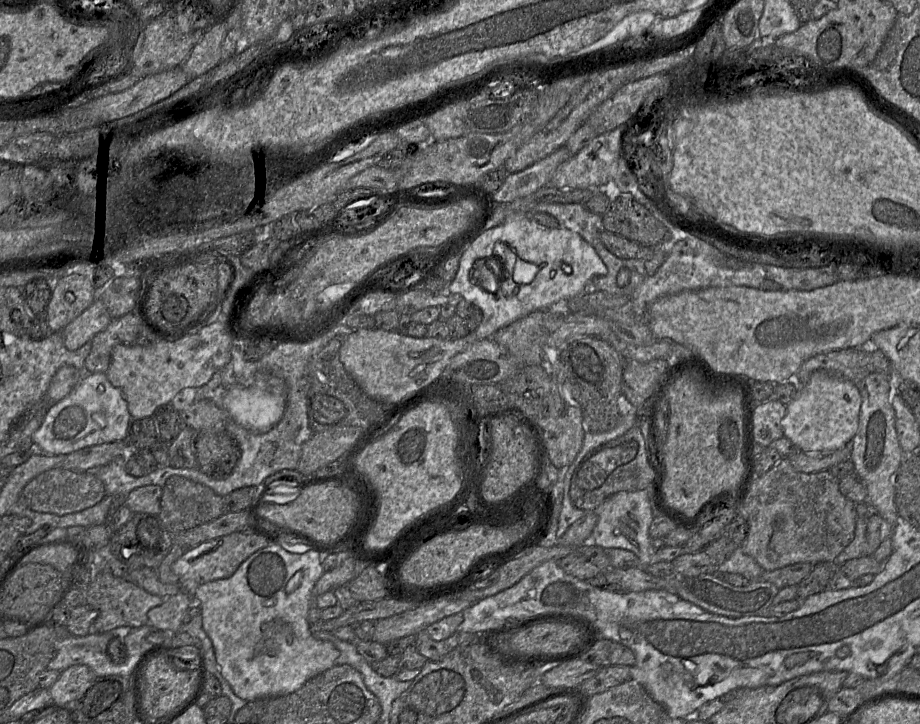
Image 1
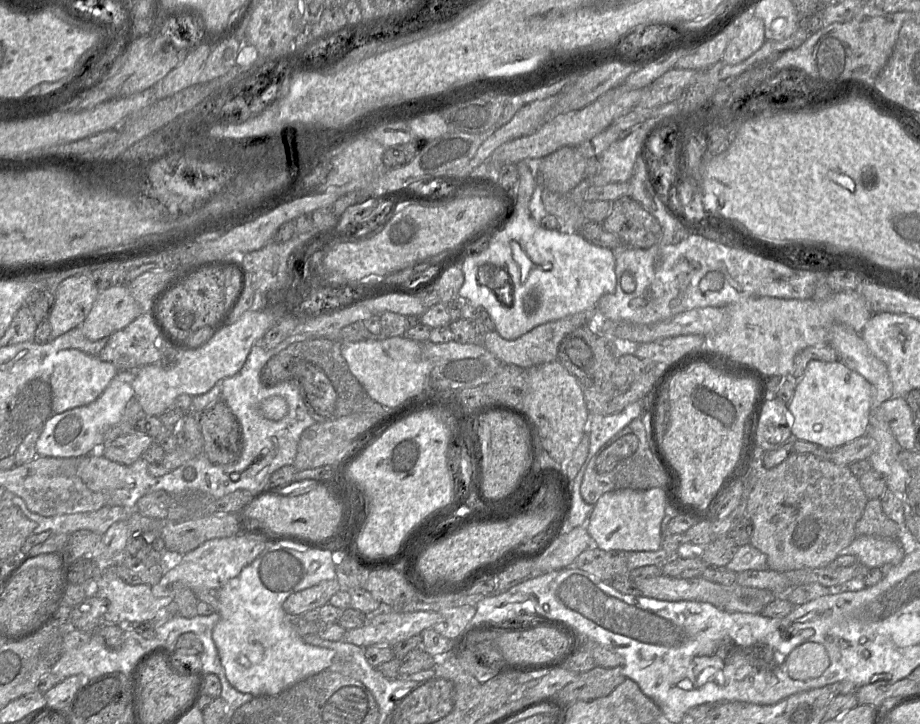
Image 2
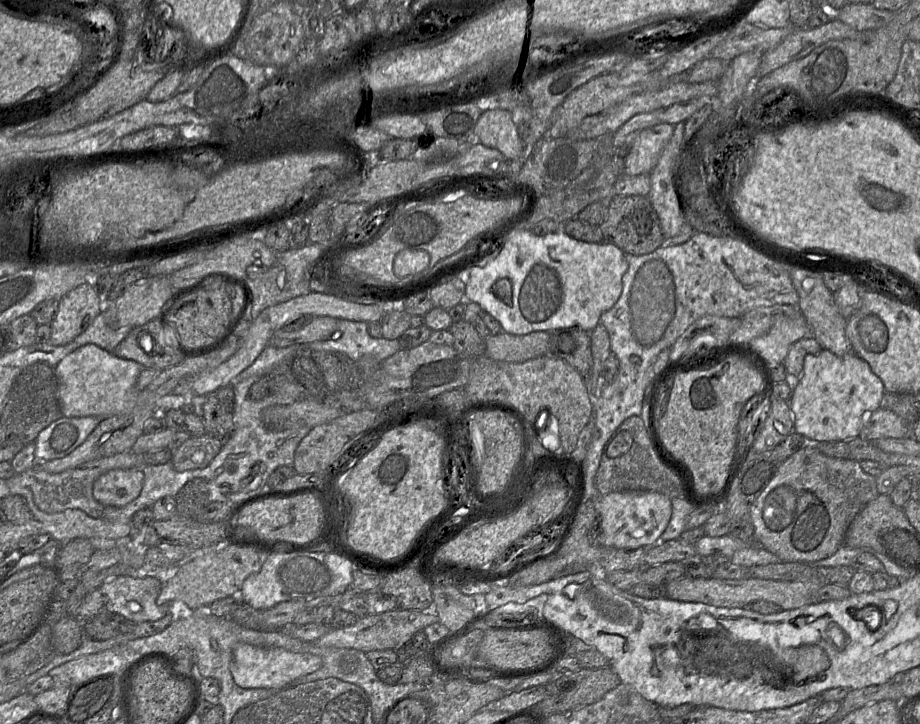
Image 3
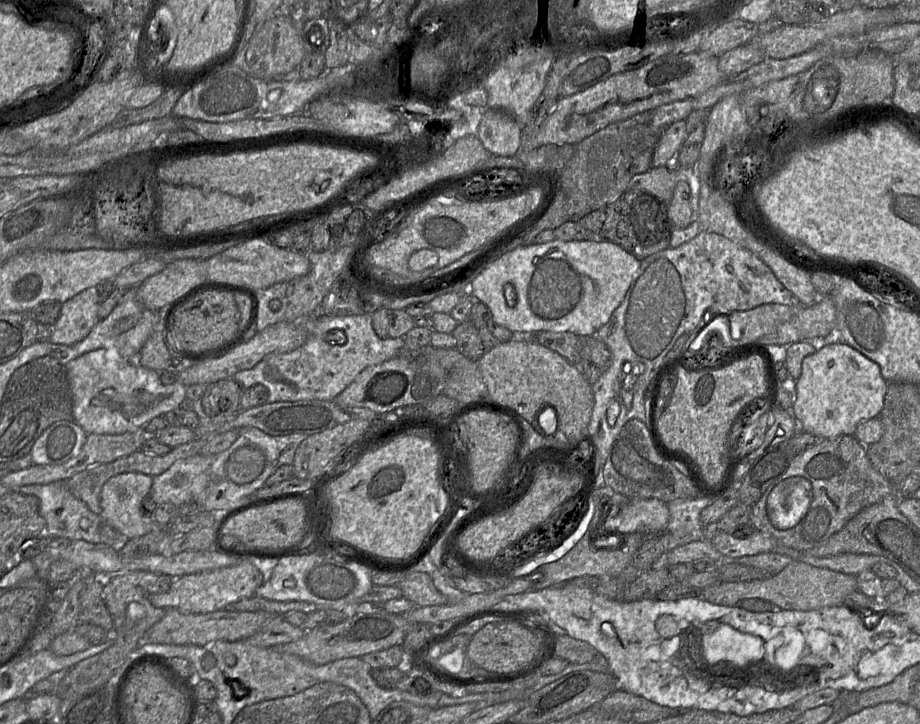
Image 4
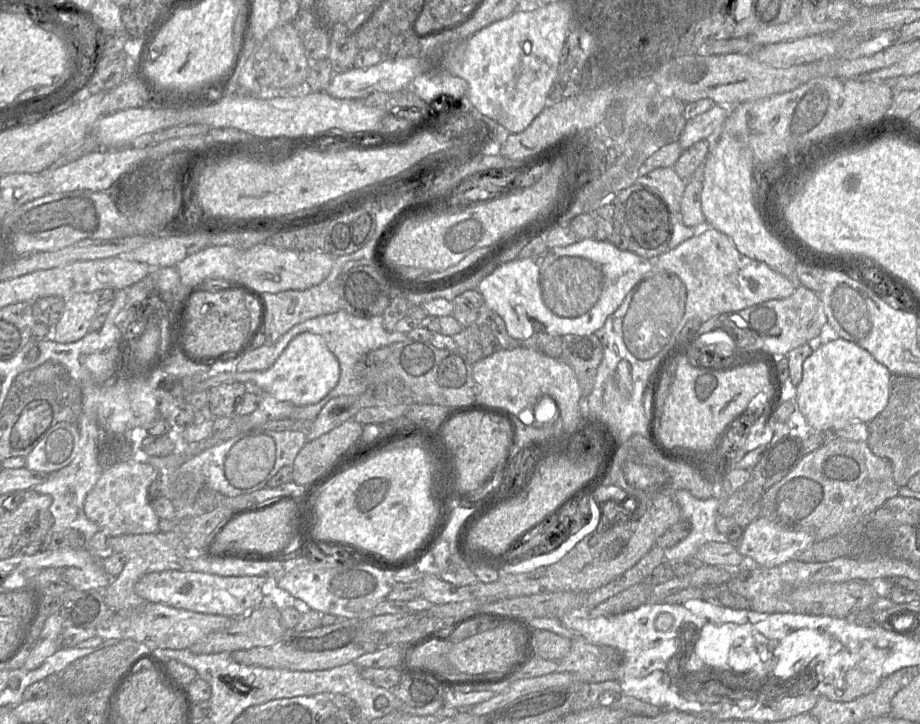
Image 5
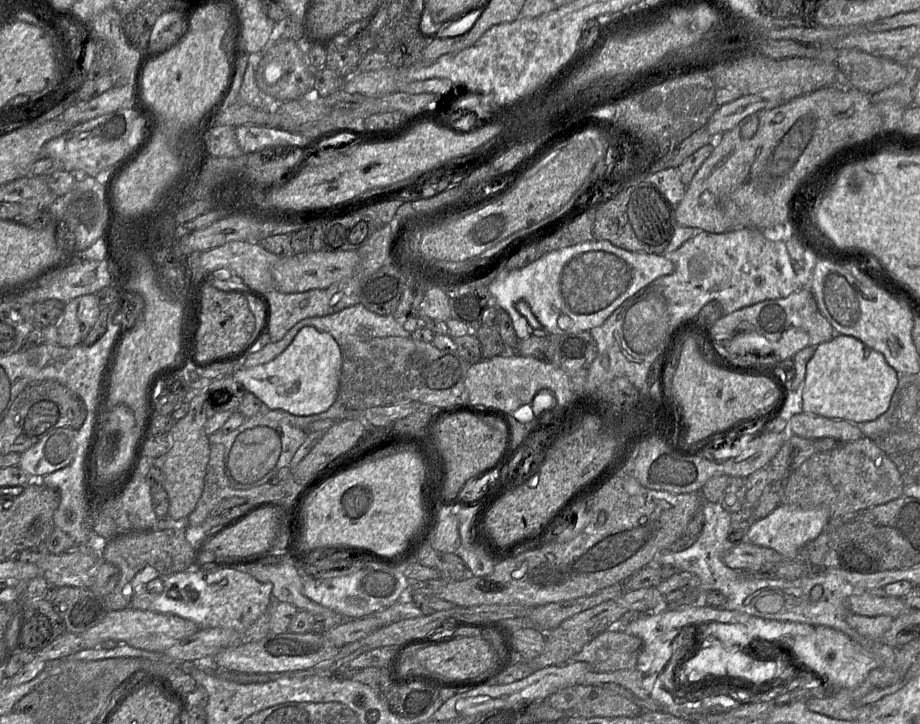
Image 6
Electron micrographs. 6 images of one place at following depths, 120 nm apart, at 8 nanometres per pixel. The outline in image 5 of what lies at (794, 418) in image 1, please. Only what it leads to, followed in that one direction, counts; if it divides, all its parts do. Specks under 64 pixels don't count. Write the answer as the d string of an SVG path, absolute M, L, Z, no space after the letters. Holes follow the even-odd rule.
M843 338L823 343L808 356L802 366L802 378L797 387L799 411L812 431L832 431L852 422L870 423L888 404L892 374L864 348Z

